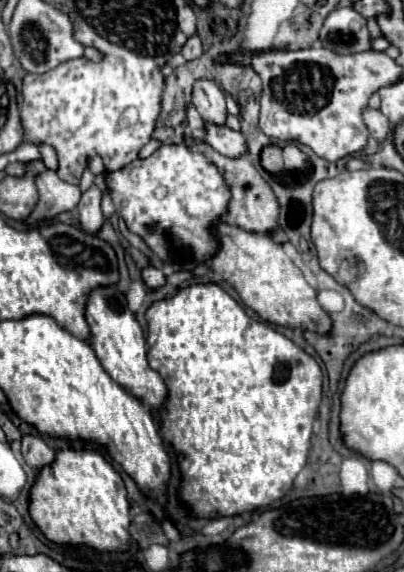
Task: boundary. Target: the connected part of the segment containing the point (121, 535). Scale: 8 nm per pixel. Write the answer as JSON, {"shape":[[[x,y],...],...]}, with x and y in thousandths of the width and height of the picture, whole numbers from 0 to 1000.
{"shape":[[[141,788],[136,806],[101,820],[77,855],[77,907],[92,914],[111,942],[141,953],[210,953],[250,967],[309,963],[324,953],[319,893],[324,883],[304,837],[245,788]]]}

